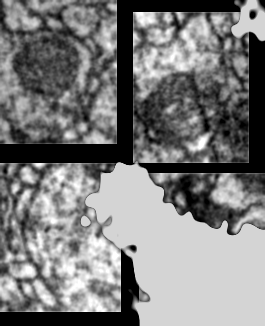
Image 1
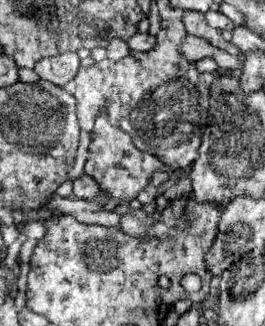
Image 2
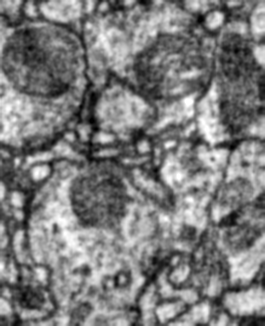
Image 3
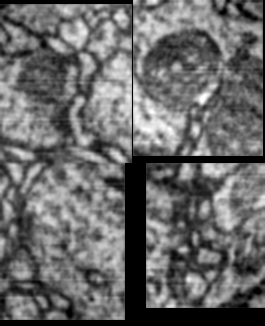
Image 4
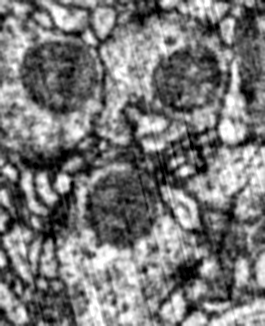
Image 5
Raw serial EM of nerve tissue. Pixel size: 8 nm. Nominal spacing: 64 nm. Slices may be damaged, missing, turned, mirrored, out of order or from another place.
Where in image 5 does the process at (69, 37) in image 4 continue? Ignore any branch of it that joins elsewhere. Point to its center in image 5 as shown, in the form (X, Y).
(70, 20)

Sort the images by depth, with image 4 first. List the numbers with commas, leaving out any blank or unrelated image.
4, 1, 2, 3, 5

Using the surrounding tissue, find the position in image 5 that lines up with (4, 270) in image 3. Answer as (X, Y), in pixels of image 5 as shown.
(28, 284)

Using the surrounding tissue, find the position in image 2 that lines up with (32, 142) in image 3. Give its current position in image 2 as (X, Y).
(29, 202)

